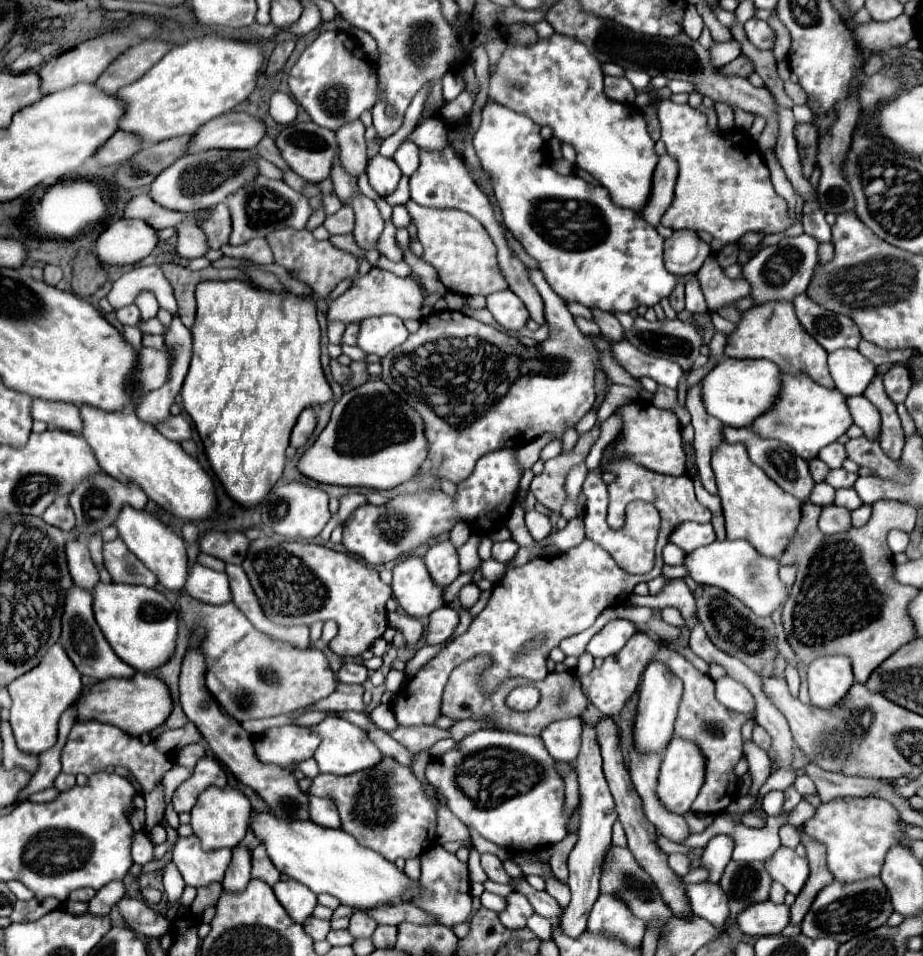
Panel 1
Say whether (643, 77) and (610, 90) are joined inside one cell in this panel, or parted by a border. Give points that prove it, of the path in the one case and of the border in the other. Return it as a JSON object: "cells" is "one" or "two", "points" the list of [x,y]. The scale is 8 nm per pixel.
{"cells":"two","points":[[624,75],[625,78],[628,78],[631,81],[631,84],[637,89],[637,92]]}

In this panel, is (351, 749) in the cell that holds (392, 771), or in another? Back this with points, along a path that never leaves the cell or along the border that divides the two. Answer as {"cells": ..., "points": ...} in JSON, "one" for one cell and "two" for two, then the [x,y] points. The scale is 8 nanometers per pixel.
{"cells":"two","points":[[320,773],[341,776],[354,774],[379,765],[384,756]]}

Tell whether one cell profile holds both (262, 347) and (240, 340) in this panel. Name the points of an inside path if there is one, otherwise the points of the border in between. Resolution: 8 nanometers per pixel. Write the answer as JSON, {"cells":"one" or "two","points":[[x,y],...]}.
{"cells":"one","points":[[250,344]]}

